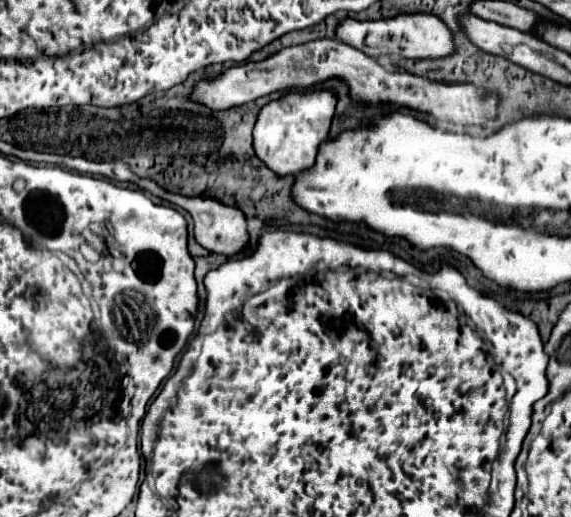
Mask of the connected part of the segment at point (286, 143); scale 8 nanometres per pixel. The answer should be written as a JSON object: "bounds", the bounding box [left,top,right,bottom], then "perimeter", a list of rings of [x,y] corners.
{"bounds":[254,91,336,175],"perimeter":[[[304,91],[304,93],[290,93],[286,97],[290,105],[288,111],[282,107],[272,107],[272,101],[262,107],[256,127],[254,127],[254,151],[258,159],[266,163],[276,175],[294,175],[306,171],[314,165],[320,145],[326,141],[330,123],[334,117],[336,97],[332,91]]]}

